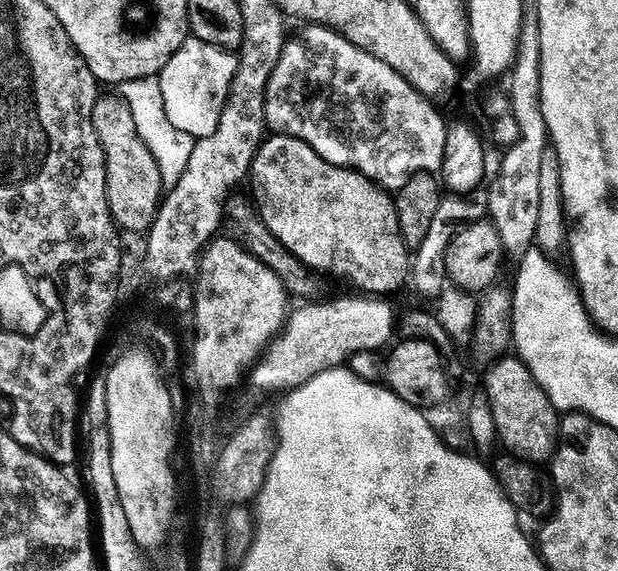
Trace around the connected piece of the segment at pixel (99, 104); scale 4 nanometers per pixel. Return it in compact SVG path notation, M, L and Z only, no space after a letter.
M99 93L96 104L92 104L92 128L96 128L96 136L106 157L106 195L115 226L123 231L149 231L158 212L164 187L160 180L160 168L156 168L152 152L148 152L140 140L126 101L117 93Z

